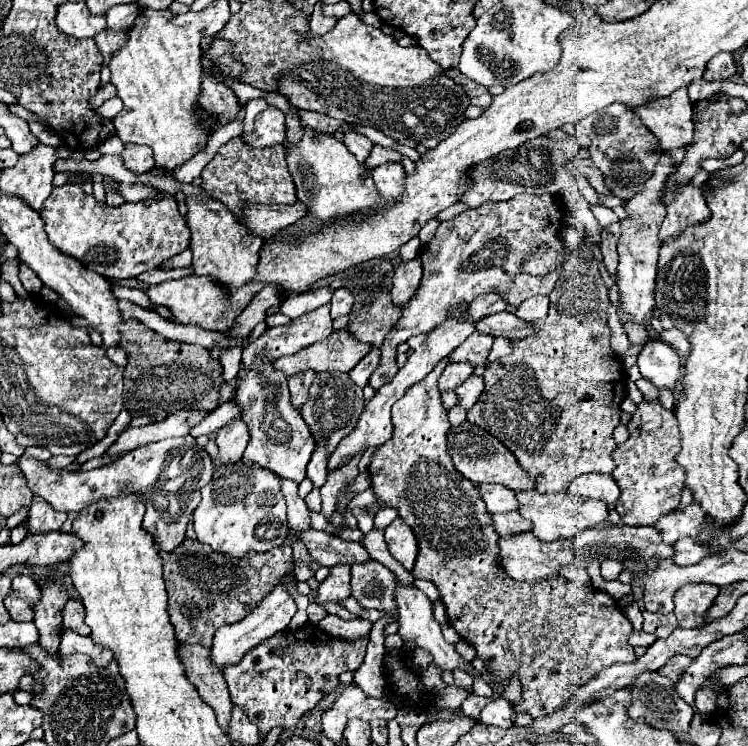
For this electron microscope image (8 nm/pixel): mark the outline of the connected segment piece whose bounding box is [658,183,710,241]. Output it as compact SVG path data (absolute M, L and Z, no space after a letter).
M686 183L684 187L680 187L680 195L676 195L672 203L668 203L666 217L660 225L658 237L666 241L666 237L680 235L688 225L702 223L708 217L710 213L708 213L708 207L700 189L694 187L692 183Z

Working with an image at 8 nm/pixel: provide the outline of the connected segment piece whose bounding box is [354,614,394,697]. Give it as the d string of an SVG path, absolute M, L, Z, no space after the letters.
M386 614L372 625L370 643L366 647L366 659L364 659L362 667L354 673L354 683L358 683L368 697L384 697L386 695L386 677L384 677L384 667L382 667L384 653L386 653L383 630L388 623L393 621L392 616Z

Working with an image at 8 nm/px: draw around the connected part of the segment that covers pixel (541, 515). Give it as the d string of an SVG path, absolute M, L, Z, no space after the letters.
M520 491L516 493L516 499L520 503L520 515L524 515L532 523L532 533L542 541L556 541L562 537L576 537L580 531L588 527L600 527L606 523L608 507L600 501L568 495L568 493L538 493L538 491Z

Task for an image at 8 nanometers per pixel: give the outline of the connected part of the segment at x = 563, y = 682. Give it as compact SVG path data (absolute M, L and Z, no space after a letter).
M442 359L440 365L430 371L430 375L426 375L420 383L414 383L404 393L404 397L394 403L394 435L390 441L378 447L370 463L372 489L378 501L368 509L376 513L382 507L398 507L400 519L414 529L420 545L414 577L428 579L438 587L440 599L446 607L448 623L464 641L476 647L478 657L486 663L486 671L494 685L506 685L512 675L520 679L522 699L518 705L512 705L514 717L518 713L528 713L532 719L540 719L552 711L558 711L584 683L594 679L604 667L636 661L634 649L628 643L632 625L618 603L608 593L598 591L592 585L572 583L562 577L552 577L536 583L514 581L508 579L504 571L500 571L498 535L490 523L490 513L478 497L476 485L464 479L452 467L452 459L446 451L446 431L450 429L450 421L440 401L436 383L446 365L450 365L450 359Z

